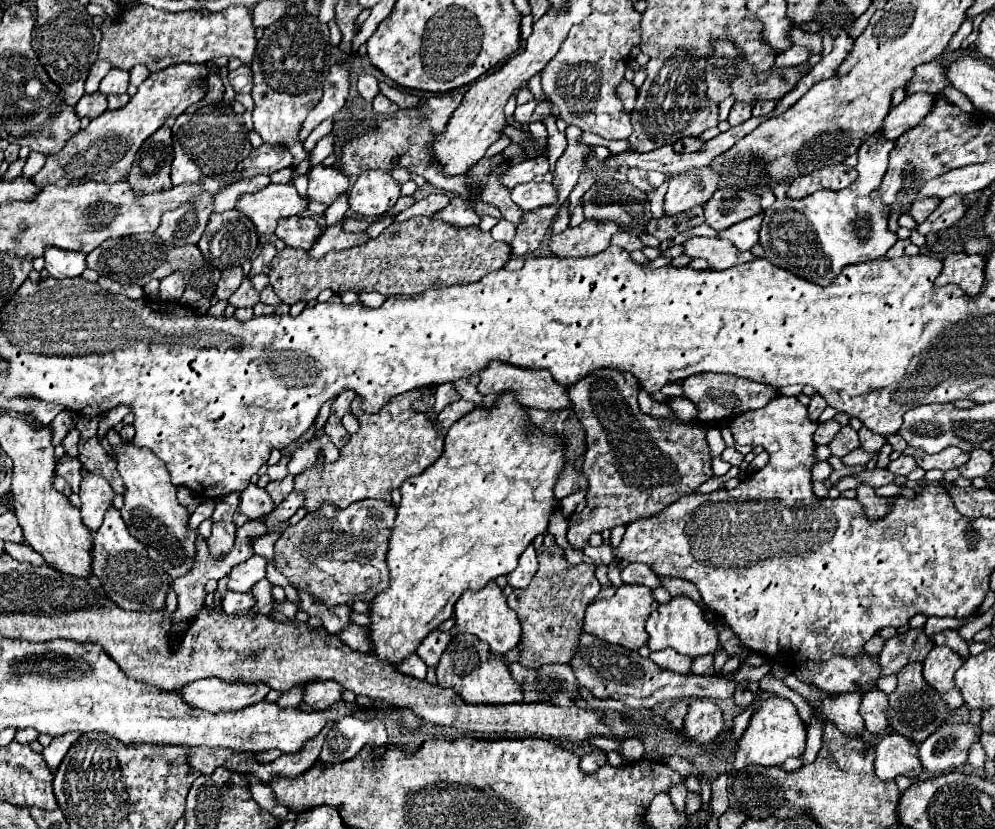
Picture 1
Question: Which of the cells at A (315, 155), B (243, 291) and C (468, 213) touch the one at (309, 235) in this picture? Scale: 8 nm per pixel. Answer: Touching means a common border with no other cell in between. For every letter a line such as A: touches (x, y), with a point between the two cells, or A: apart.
A: apart
B: apart
C: apart

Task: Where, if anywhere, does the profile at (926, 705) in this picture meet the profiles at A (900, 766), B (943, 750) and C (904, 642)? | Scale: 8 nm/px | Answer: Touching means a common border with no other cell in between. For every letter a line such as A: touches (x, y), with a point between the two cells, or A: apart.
A: touches (904, 736)
B: touches (933, 732)
C: touches (910, 662)

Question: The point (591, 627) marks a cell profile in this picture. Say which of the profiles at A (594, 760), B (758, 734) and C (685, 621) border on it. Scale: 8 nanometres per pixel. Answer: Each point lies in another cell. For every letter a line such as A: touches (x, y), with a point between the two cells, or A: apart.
A: apart
B: apart
C: touches (645, 623)

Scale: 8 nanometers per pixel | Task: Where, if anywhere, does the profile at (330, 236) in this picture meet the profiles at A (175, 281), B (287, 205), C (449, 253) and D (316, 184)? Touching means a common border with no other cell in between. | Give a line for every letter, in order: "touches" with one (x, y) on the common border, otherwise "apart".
A: apart
B: apart
C: touches (335, 251)
D: apart

